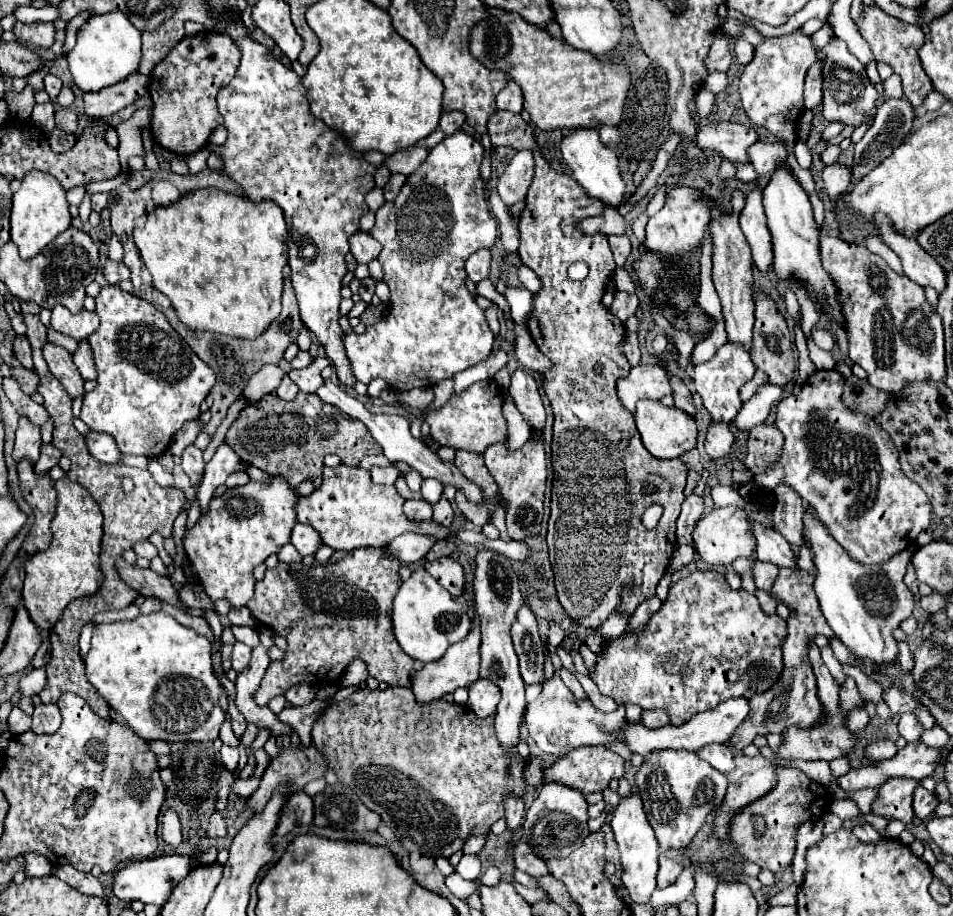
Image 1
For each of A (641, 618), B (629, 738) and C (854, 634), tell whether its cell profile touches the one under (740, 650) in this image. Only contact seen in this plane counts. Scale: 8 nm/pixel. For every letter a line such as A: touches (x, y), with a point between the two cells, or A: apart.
A: touches (647, 621)
B: touches (710, 709)
C: apart

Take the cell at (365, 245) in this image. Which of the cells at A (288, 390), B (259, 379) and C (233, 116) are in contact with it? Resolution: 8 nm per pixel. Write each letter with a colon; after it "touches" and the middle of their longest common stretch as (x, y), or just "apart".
A: apart
B: apart
C: touches (348, 239)

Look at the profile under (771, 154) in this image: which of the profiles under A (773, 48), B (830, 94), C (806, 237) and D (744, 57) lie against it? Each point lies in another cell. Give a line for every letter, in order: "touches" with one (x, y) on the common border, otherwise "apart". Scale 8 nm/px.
A: touches (783, 146)
B: apart
C: touches (775, 169)
D: apart

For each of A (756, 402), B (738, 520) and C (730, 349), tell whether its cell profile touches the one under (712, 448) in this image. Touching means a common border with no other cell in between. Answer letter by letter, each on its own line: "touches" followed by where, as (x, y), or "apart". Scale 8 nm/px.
A: touches (732, 428)
B: apart
C: touches (720, 421)

